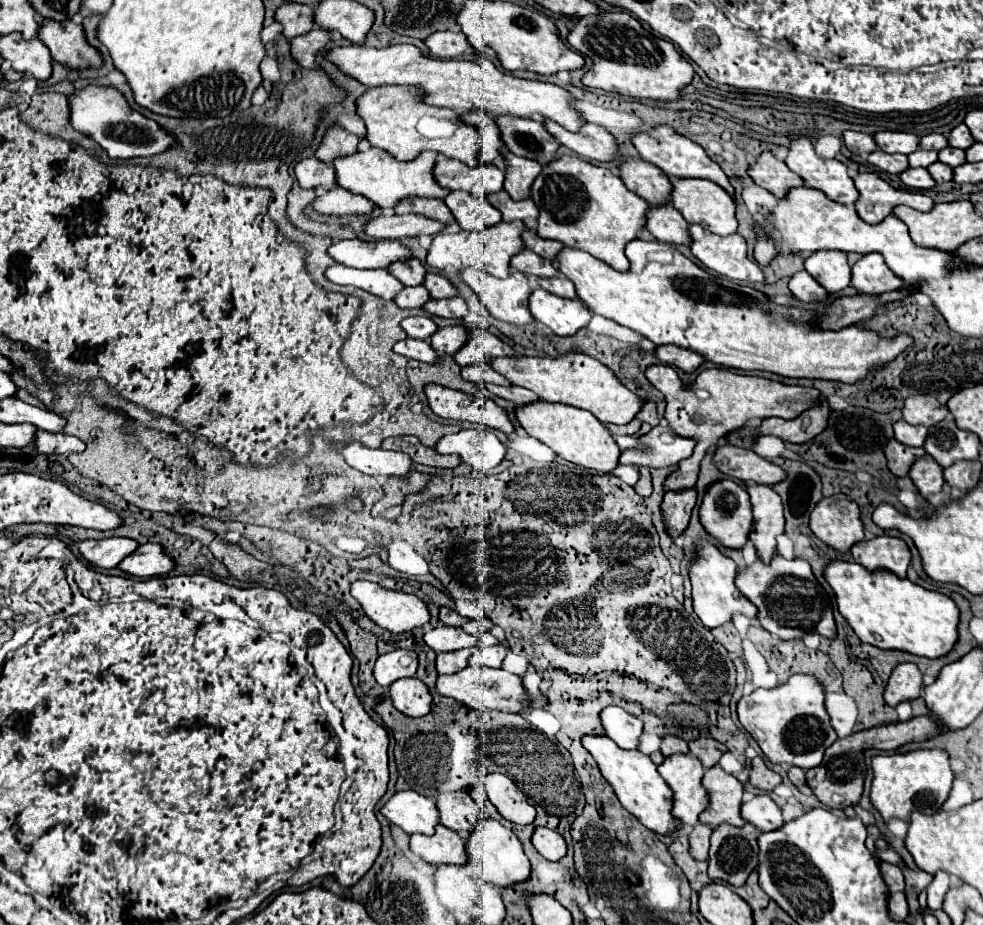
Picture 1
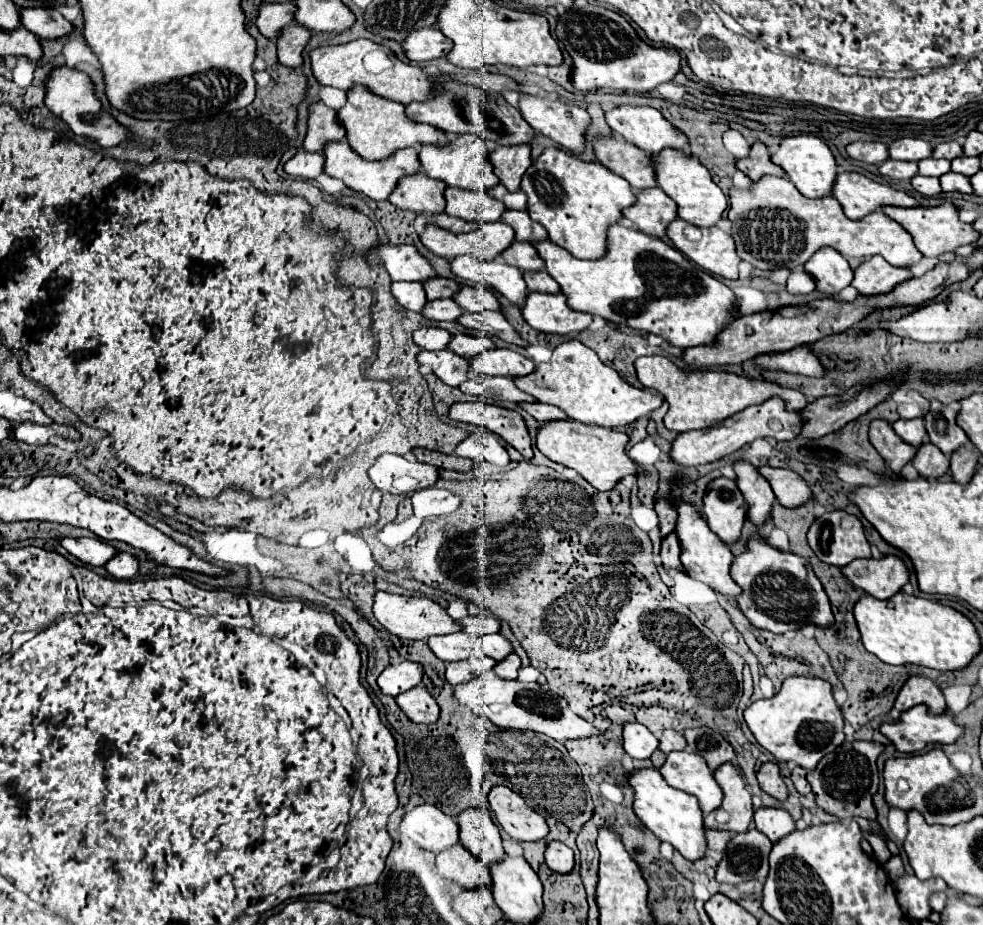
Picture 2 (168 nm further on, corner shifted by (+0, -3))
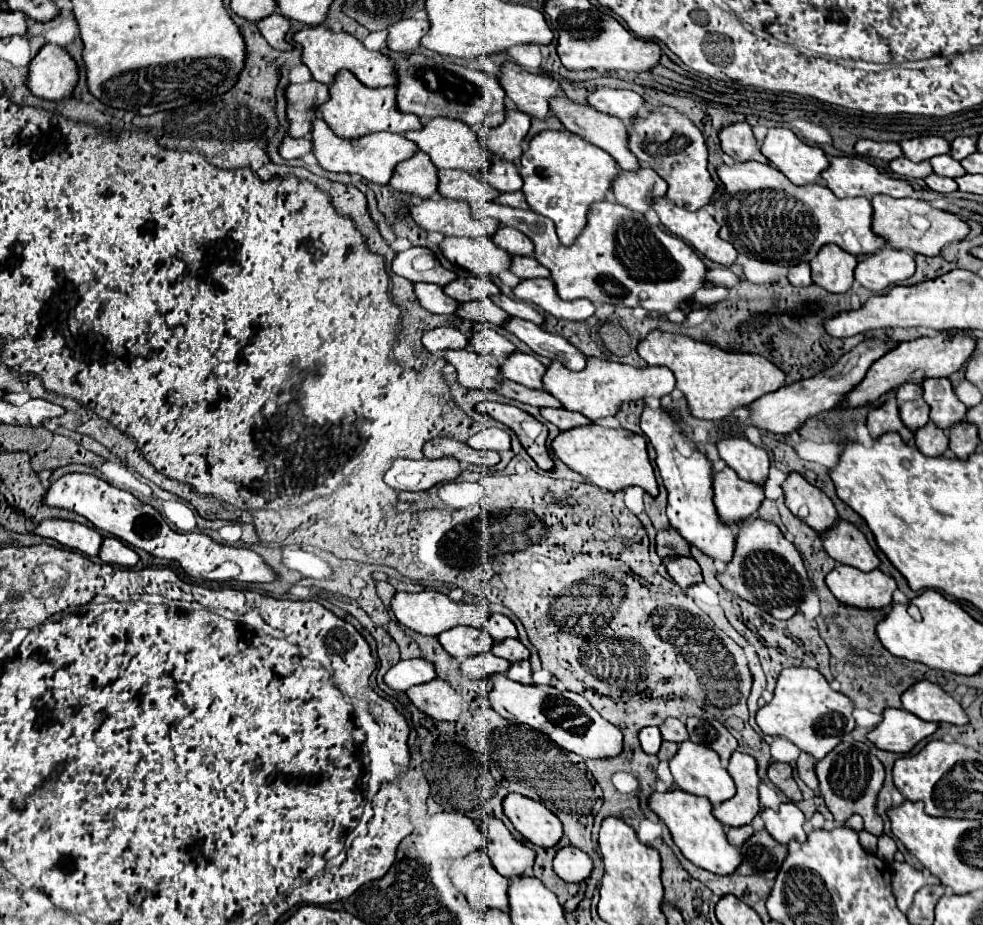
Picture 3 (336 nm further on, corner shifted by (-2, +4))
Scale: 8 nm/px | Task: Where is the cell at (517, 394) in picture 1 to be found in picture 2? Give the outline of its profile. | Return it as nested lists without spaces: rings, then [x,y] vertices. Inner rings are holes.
[[[521,404],[523,410],[527,410],[537,422],[545,424],[545,422],[553,422],[553,420],[567,420],[567,414],[563,410],[559,410],[557,406],[549,406],[549,404]]]

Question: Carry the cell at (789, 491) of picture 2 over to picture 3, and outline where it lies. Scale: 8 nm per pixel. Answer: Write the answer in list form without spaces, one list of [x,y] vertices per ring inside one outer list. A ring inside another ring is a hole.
[[[789,473],[781,487],[785,493],[785,505],[791,509],[791,513],[807,521],[819,535],[823,535],[823,531],[837,519],[831,499],[821,489],[809,485],[801,473]]]

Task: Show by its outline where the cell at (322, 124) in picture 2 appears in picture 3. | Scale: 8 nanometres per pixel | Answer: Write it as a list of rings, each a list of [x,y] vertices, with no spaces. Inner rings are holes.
[[[309,81],[303,85],[287,87],[287,117],[291,121],[291,137],[309,137],[313,119],[317,117],[317,107],[329,101],[329,87],[319,81]]]

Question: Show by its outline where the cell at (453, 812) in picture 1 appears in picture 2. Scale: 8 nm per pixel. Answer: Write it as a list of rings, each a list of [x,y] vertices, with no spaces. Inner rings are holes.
[[[469,808],[457,818],[461,830],[461,844],[471,850],[481,862],[495,864],[505,858],[499,828],[487,810]]]

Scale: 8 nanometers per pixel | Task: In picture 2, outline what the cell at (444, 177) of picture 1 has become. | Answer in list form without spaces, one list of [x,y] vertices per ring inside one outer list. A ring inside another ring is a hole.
[[[459,134],[457,138],[449,140],[445,146],[423,144],[419,148],[421,168],[437,180],[443,180],[447,186],[457,186],[465,190],[489,190],[499,184],[499,178],[493,172],[493,166],[487,158],[485,142],[475,134]]]

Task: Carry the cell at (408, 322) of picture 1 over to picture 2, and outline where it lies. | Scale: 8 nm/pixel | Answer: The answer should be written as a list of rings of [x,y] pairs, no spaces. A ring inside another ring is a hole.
[[[421,328],[413,334],[413,342],[421,350],[445,350],[451,340],[451,334],[441,328]]]

